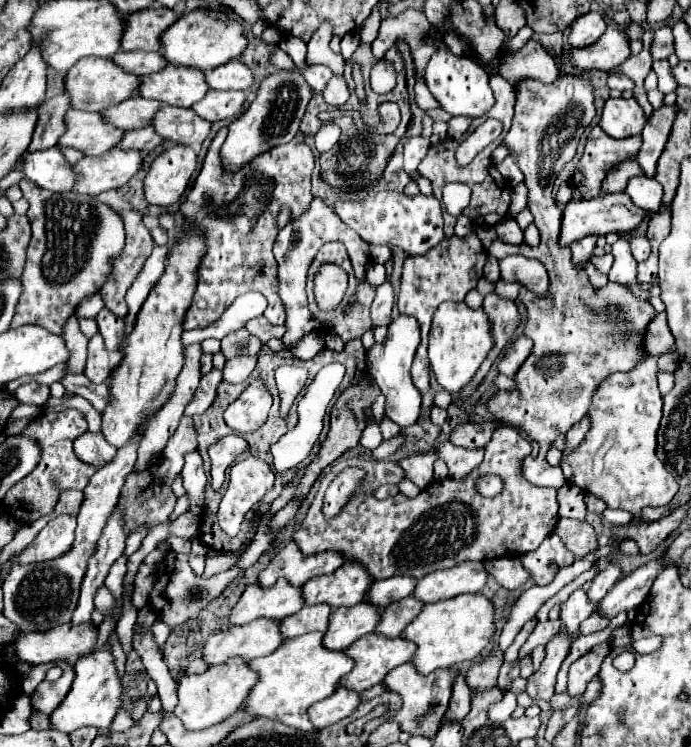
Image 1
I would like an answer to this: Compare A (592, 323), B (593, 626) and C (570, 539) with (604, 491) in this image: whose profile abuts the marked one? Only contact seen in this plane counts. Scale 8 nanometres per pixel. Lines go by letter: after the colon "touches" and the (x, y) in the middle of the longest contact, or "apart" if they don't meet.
A: touches (607, 378)
B: apart
C: apart

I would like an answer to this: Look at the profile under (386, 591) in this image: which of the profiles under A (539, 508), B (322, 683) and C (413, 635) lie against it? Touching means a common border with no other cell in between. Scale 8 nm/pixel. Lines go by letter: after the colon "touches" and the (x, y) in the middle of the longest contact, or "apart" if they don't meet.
A: touches (395, 575)
B: apart
C: apart

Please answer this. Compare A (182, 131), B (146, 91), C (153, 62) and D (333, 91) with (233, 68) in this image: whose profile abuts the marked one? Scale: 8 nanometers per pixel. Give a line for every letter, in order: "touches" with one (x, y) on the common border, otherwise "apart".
A: apart
B: touches (205, 81)
C: apart
D: apart

